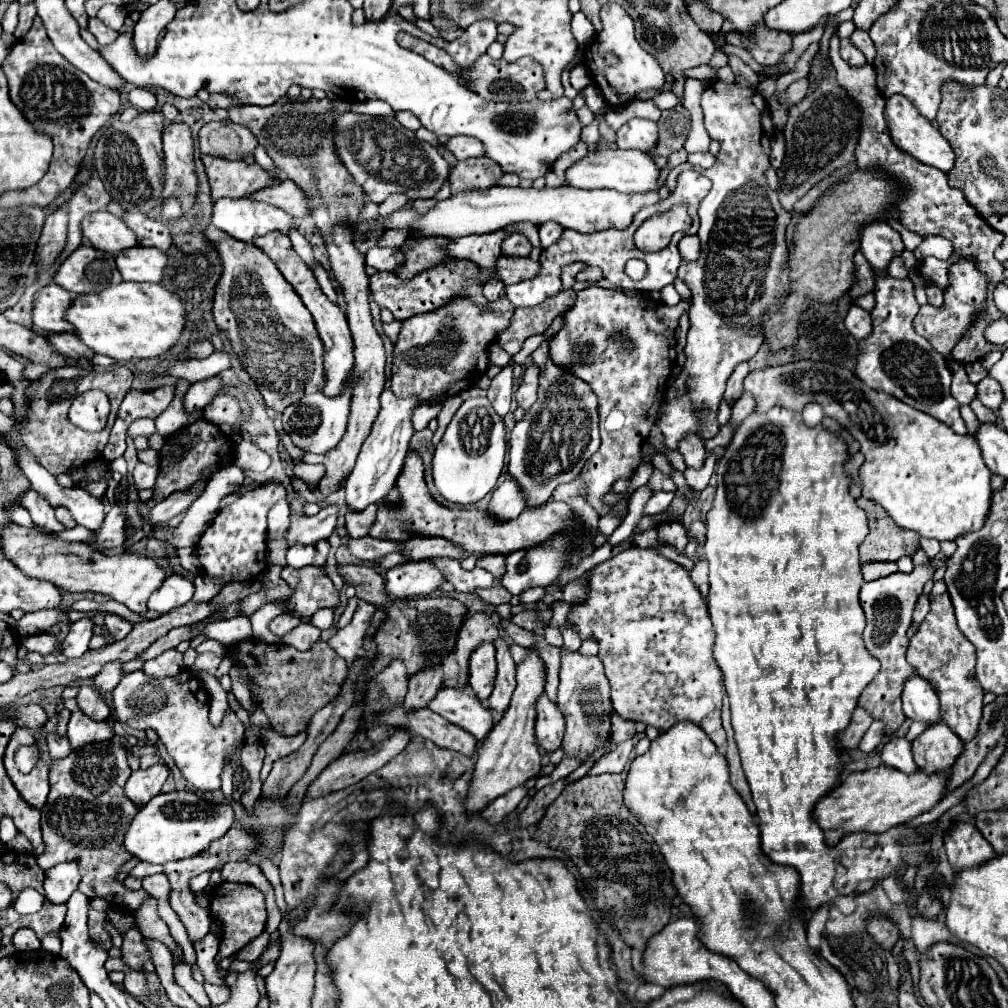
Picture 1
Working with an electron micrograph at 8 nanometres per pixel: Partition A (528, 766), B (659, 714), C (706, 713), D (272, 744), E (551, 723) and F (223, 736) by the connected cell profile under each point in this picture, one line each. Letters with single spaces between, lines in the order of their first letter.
A
B C
D
E
F

